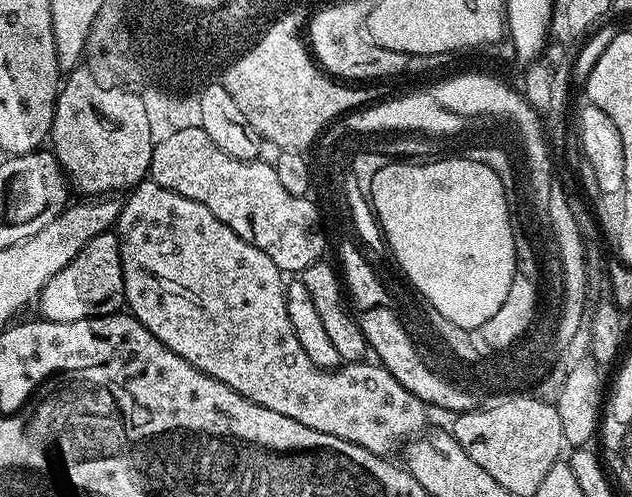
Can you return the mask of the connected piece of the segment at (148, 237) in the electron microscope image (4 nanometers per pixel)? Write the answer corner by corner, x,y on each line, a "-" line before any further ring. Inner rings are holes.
149,179
141,181
129,190
128,196
122,204
122,213
118,216
116,232
118,240
122,243
122,266
124,267
124,285
126,291
125,304
129,312
162,345
166,345
176,355
180,355
189,365
195,365
202,373
216,378
220,383
232,387
240,395
244,395
252,403
260,407
268,407
268,411
276,411
280,415
288,415
288,419
296,419
296,423
304,423
304,427
312,427
312,431
320,431
328,435
336,435
340,439
348,439
348,443
356,443
368,451
372,451
377,457
386,457
397,447
398,441
405,442
415,435
421,434
427,428
426,411
427,406
416,395
407,391
381,363
366,365
365,360
343,364
341,367
331,371
321,369
304,355
304,347
300,347
300,339
296,339
296,331
292,331
292,319
288,319
288,307
286,306
286,286
284,274
281,269
260,251
252,243
240,239
232,227
228,227
204,207
204,203
196,203
196,199
188,199
176,191
168,191
168,187
160,187
160,183

